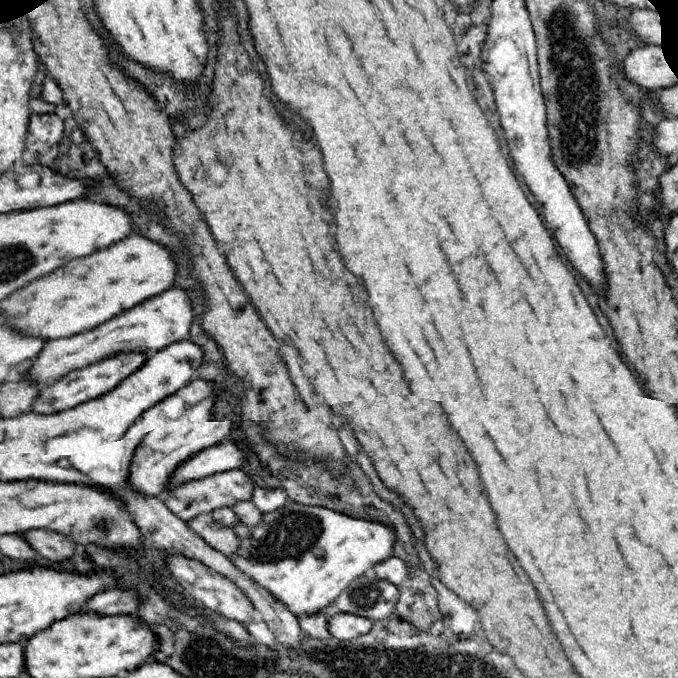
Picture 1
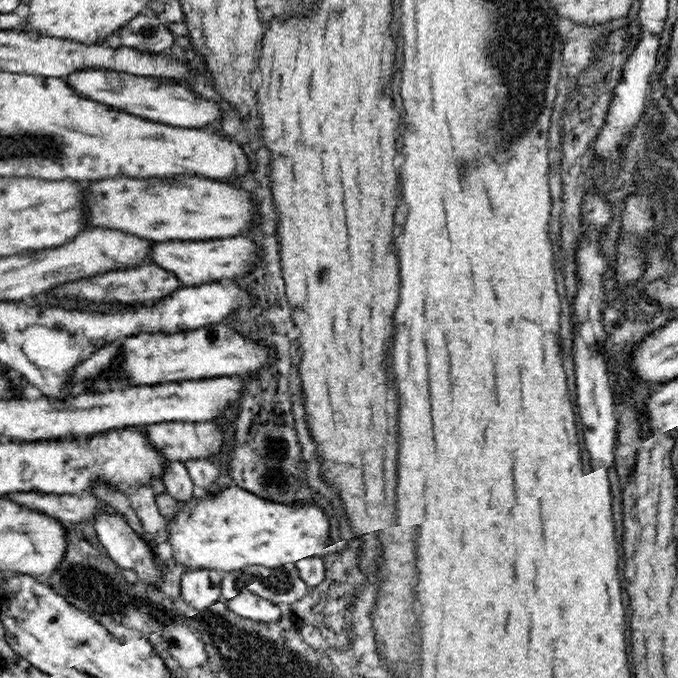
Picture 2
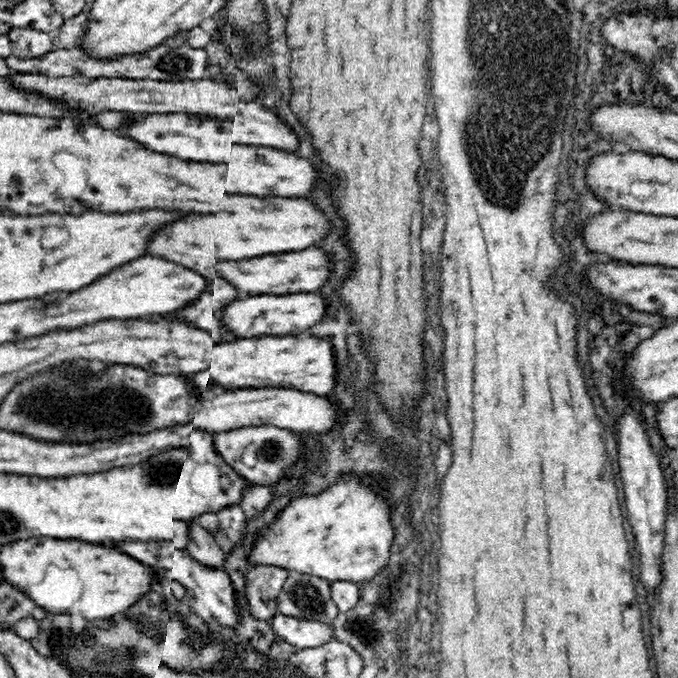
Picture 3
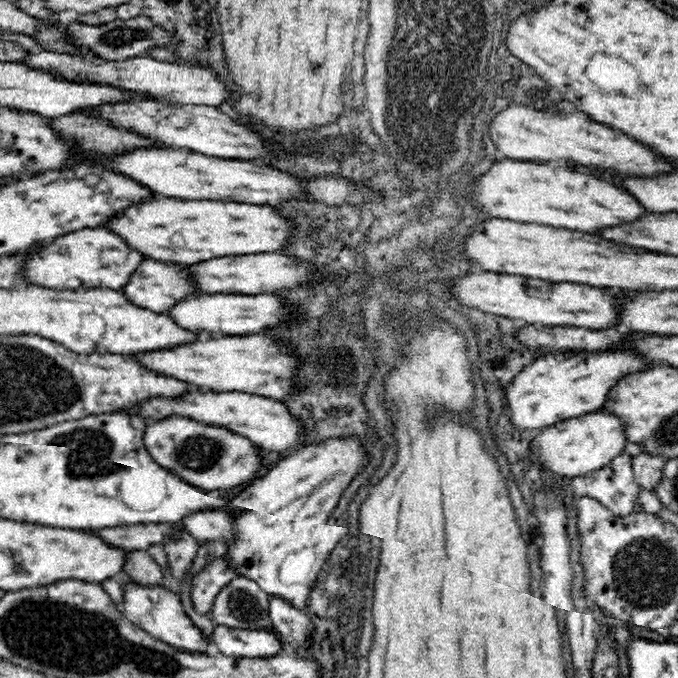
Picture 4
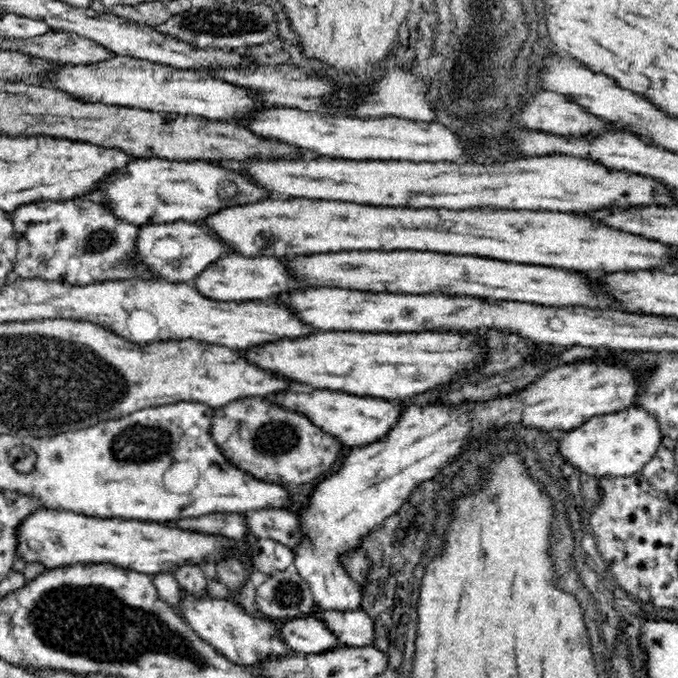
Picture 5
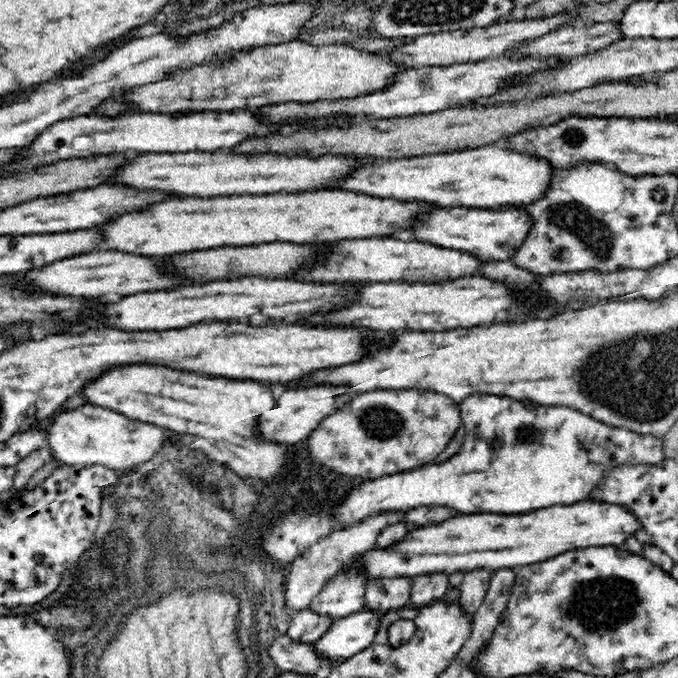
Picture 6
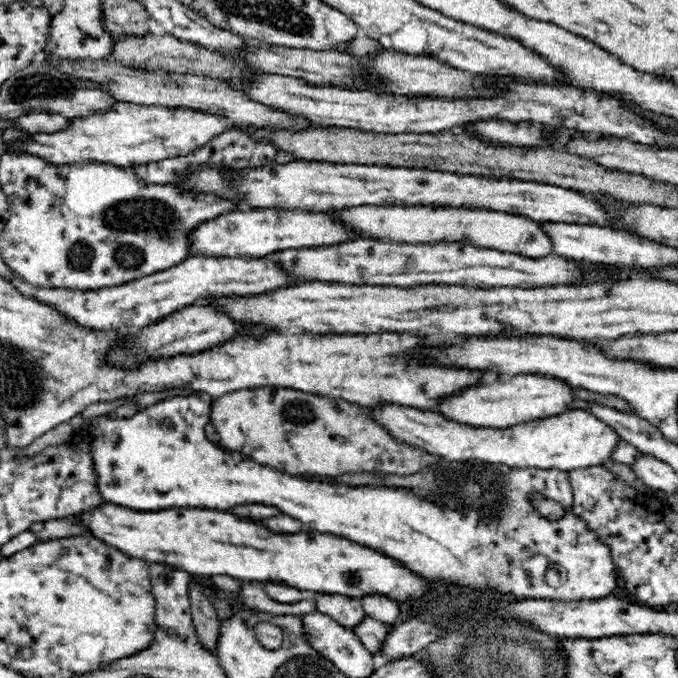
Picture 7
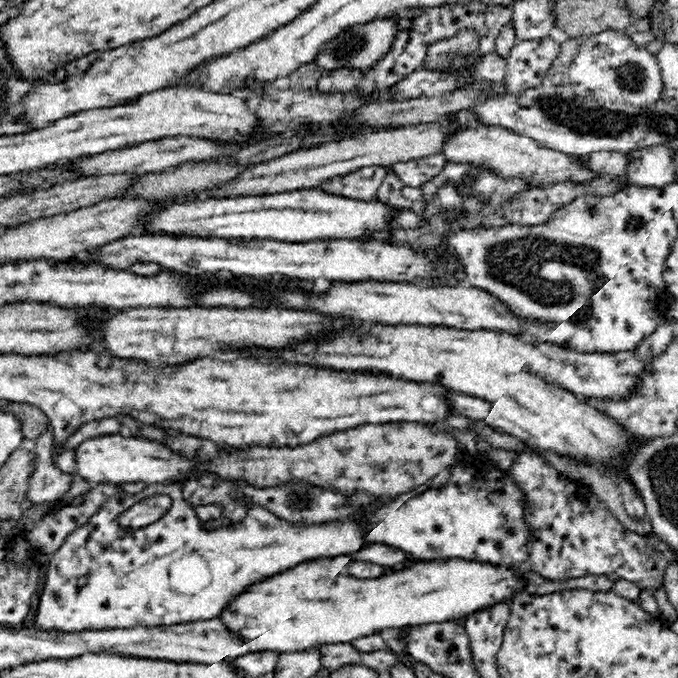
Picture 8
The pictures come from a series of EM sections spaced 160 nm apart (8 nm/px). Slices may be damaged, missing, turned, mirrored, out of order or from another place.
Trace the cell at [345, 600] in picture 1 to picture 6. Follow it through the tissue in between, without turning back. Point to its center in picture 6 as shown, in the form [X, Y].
[385, 595]

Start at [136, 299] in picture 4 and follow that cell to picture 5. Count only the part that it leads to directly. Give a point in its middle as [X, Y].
[234, 278]

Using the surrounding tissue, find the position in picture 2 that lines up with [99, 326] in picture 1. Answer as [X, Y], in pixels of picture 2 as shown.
[123, 243]

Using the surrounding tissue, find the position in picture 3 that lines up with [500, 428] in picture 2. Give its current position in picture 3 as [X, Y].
[540, 428]

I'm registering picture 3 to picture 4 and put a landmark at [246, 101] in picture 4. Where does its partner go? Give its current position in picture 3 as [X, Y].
[320, 98]

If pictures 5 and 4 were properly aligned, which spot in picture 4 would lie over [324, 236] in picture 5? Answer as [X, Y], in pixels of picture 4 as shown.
[266, 242]

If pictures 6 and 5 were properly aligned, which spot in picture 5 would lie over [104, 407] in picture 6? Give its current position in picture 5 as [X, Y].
[585, 417]

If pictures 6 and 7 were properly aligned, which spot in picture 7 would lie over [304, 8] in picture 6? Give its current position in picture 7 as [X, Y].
[382, 11]

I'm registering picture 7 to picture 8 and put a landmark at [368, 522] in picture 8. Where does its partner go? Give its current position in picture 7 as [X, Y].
[304, 494]

